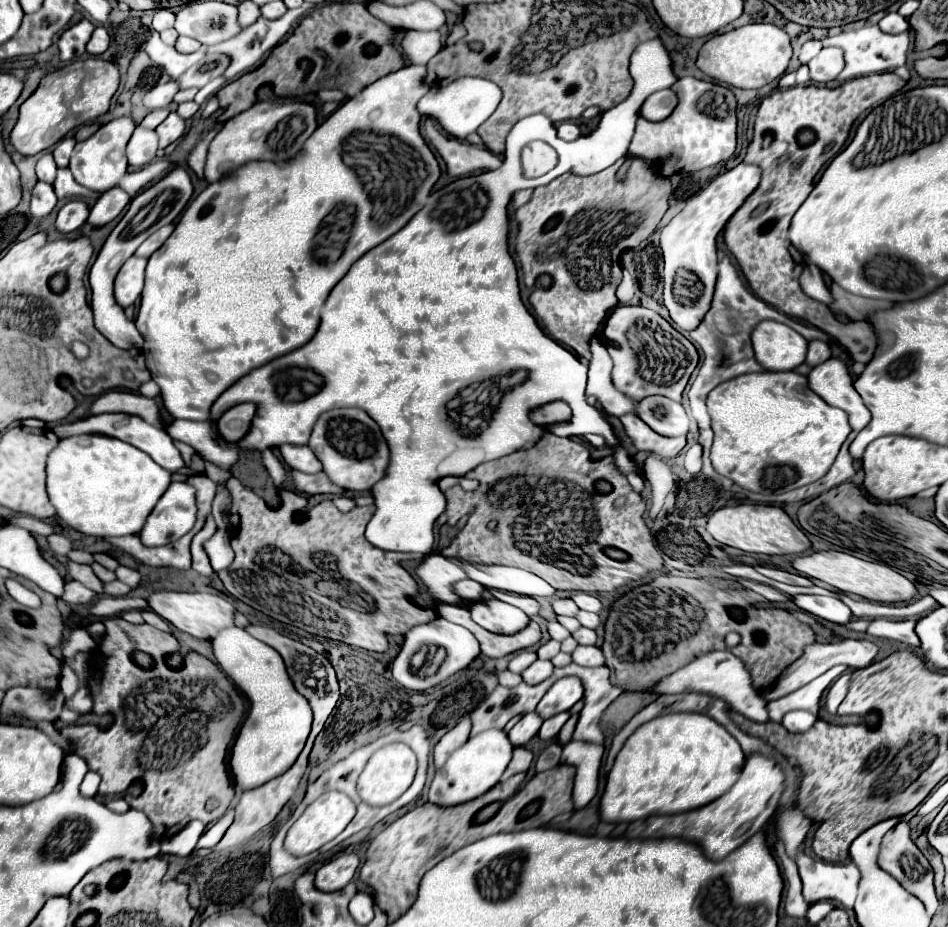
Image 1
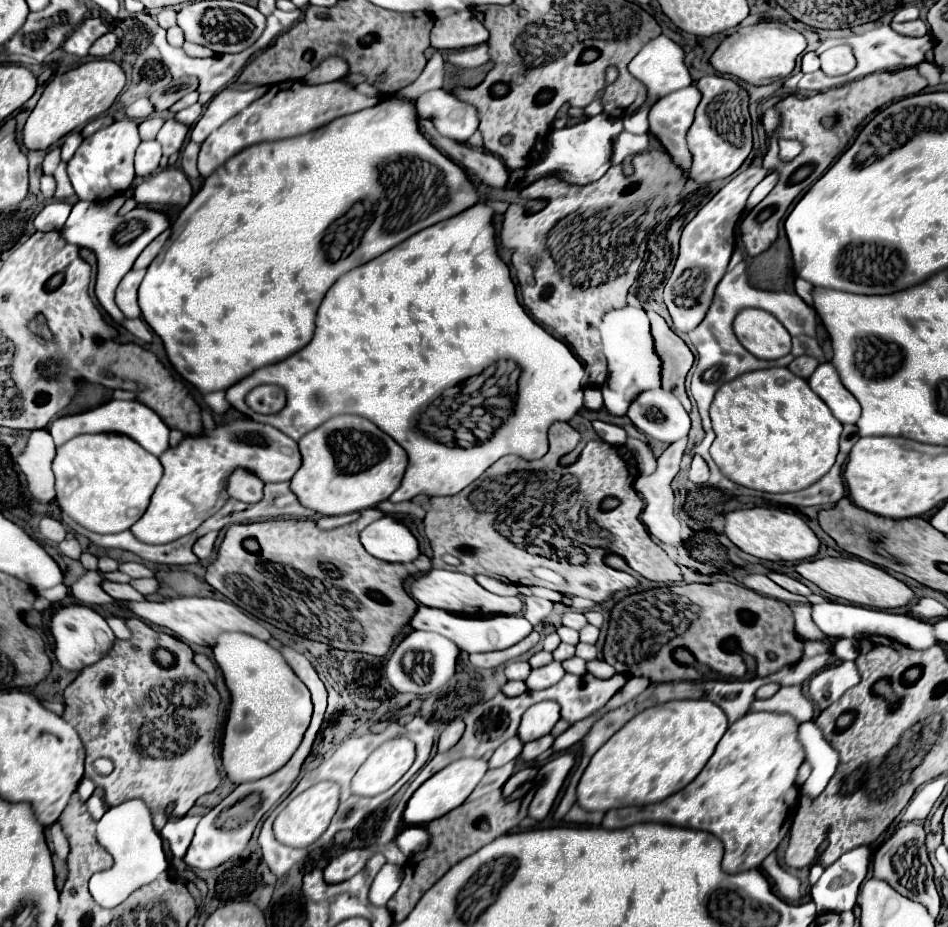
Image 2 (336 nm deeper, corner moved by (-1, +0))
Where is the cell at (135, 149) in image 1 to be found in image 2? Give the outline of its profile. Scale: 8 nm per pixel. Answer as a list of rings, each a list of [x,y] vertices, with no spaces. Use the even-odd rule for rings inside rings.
[[[141,141],[135,155],[135,173],[139,177],[149,177],[157,171],[161,159],[161,145],[157,141]]]

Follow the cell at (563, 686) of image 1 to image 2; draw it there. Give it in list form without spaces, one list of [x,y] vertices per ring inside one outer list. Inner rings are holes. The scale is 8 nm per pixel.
[[[553,701],[535,703],[525,711],[517,735],[525,743],[539,739],[545,733],[551,733],[553,725],[559,721],[559,717],[561,717],[561,709],[557,707],[557,703],[553,703]]]

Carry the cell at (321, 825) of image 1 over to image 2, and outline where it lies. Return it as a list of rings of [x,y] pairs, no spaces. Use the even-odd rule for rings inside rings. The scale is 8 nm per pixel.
[[[321,781],[313,787],[309,787],[307,791],[303,791],[301,795],[297,795],[275,819],[273,823],[273,833],[275,839],[283,845],[289,847],[309,847],[313,841],[317,841],[325,829],[329,827],[333,815],[339,809],[339,787],[333,781]]]

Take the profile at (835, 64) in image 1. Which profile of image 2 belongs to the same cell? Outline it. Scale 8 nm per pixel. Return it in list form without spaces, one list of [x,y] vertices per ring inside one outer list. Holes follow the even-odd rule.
[[[837,45],[819,55],[825,75],[845,75],[855,67],[855,55],[849,45]]]

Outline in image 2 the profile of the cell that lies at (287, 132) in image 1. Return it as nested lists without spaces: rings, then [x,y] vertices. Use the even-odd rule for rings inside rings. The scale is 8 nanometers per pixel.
[[[289,81],[283,85],[273,85],[261,99],[257,99],[247,109],[231,117],[227,123],[223,123],[203,141],[199,151],[199,173],[201,177],[209,177],[217,167],[221,167],[227,159],[231,159],[245,147],[265,143],[265,141],[305,135],[309,131],[315,131],[327,125],[329,121],[341,115],[349,115],[353,111],[361,111],[377,103],[379,103],[379,97],[361,95],[345,81],[331,81],[321,85],[309,85],[305,81]]]

